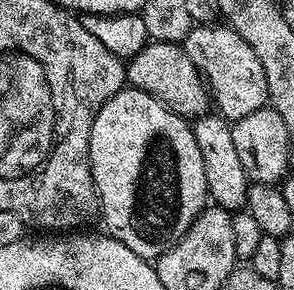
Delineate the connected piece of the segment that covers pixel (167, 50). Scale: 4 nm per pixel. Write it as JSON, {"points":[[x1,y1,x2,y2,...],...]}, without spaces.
{"points":[[152,41,139,50,139,54,128,57,125,65,125,78,130,88,138,88,161,100,175,114,186,118,206,115,211,108,211,93,205,83,200,68,187,58,181,44]]}

